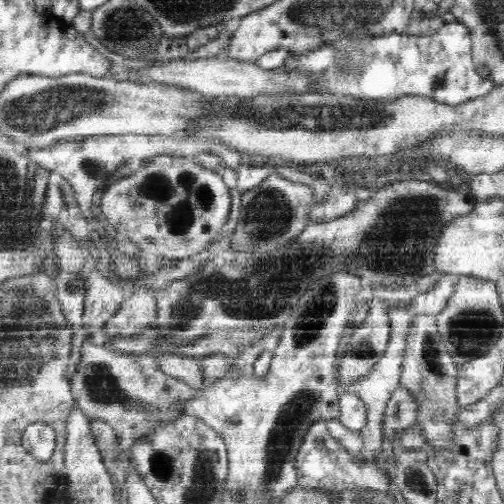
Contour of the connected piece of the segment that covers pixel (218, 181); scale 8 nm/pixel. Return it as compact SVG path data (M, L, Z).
M154 158L148 162L142 162L142 168L136 174L115 180L102 194L102 214L104 218L120 232L126 234L128 238L144 253L156 254L151 260L159 259L163 264L166 260L182 260L190 258L198 252L204 252L207 256L207 248L216 238L220 236L228 216L230 216L231 196L230 189L226 187L220 174L206 170L198 166L193 160L180 160L174 158Z

